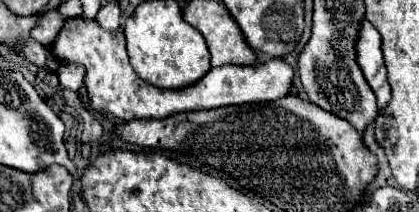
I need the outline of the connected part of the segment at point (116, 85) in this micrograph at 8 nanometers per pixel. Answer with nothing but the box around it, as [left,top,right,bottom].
[53,19,293,121]

